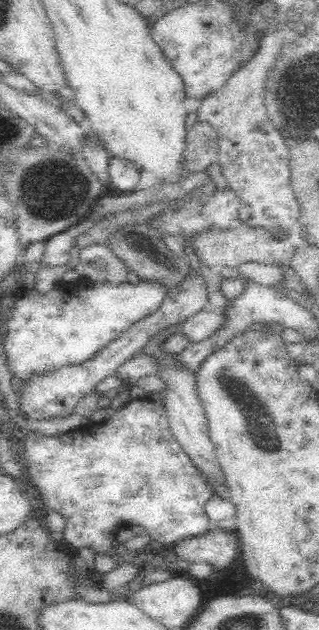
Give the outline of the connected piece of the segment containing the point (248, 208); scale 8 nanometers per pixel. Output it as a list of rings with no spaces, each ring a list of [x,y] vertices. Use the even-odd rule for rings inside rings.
[[[288,22],[285,29],[266,34],[254,60],[237,70],[218,92],[205,96],[198,108],[199,120],[209,120],[218,131],[218,162],[228,188],[238,197],[240,224],[266,229],[281,242],[288,239],[290,230],[299,222],[301,208],[300,200],[291,187],[287,139],[266,117],[262,84],[266,70],[273,66],[280,42],[290,38],[292,30],[296,32],[296,27]]]

